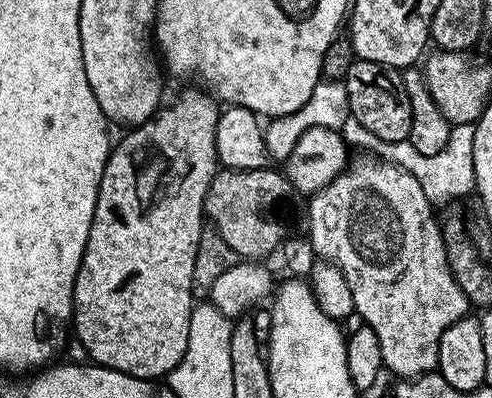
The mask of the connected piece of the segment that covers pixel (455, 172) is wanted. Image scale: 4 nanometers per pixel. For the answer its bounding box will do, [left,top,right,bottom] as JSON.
[340,116,476,205]

